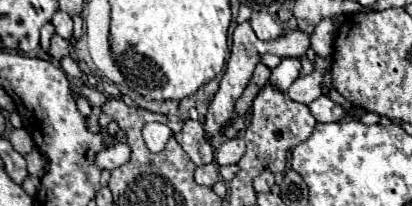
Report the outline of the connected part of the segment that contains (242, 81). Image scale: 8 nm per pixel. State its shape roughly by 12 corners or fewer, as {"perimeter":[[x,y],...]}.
{"perimeter":[[250,22],[232,36],[220,88],[206,112],[212,140],[234,114],[260,54]]}

